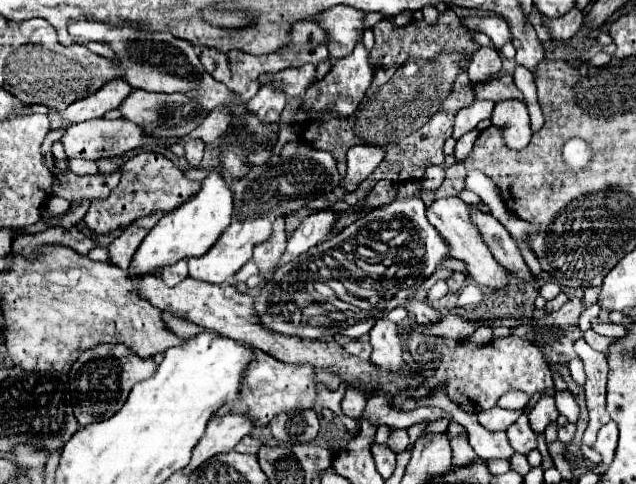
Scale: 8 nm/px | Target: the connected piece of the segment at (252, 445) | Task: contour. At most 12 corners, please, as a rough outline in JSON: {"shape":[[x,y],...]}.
{"shape":[[253,437],[241,439],[239,453],[257,453],[265,443]]}

